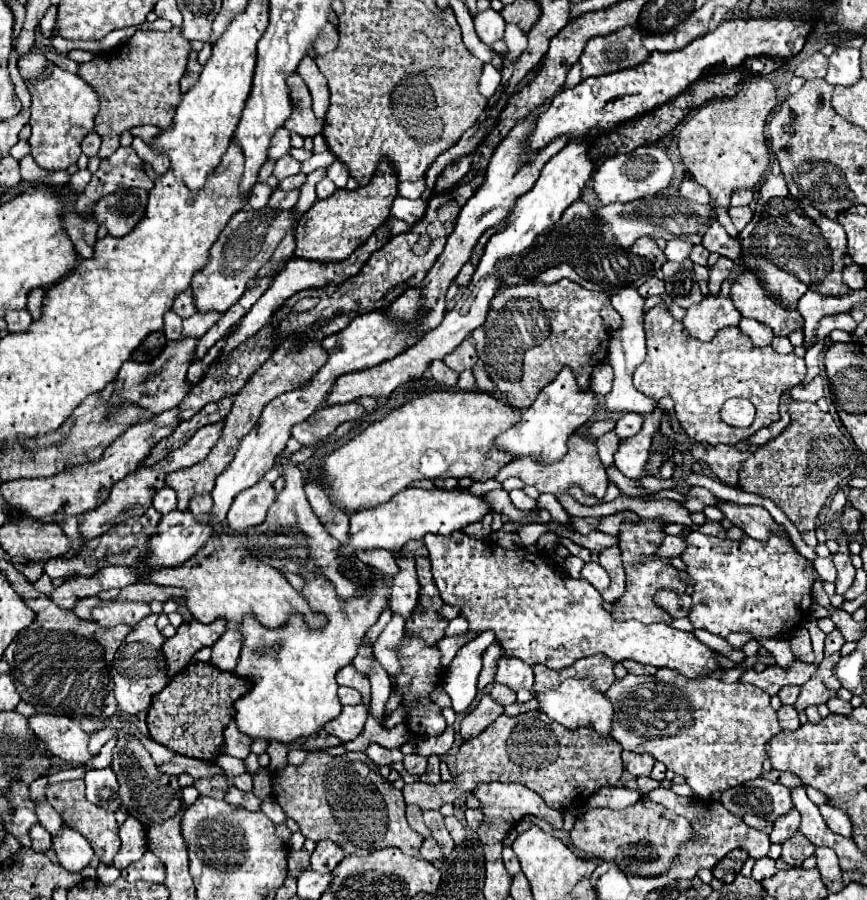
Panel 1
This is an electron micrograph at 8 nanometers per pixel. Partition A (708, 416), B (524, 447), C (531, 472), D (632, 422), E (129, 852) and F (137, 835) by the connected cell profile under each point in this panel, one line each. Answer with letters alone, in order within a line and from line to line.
A
B
C
D
E F

